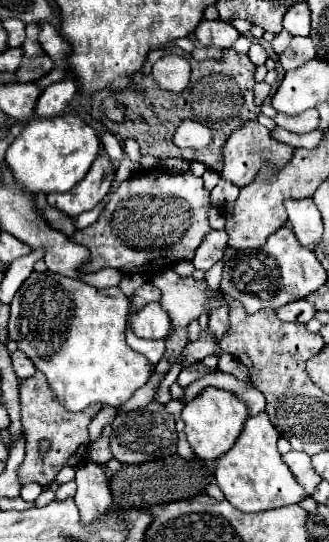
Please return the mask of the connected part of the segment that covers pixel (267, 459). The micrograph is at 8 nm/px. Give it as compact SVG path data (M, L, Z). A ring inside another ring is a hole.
M262 411L256 417L248 417L234 447L216 461L216 483L236 509L246 513L266 511L294 505L306 497L304 489L294 481L294 475L280 459L280 453L276 449L278 437L280 435L270 423L270 417L266 415L266 411Z

